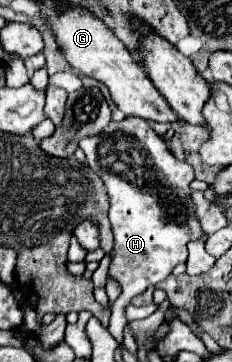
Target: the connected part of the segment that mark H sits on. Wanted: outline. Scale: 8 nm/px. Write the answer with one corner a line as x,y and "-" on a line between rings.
125,118
111,122
99,136
81,140
79,148
85,152
89,168
103,180
111,198
109,220
115,234
115,248
109,276
123,286
123,292
111,304
109,332
121,344
129,300
165,280
177,264
187,260
189,240
205,236
195,214
195,204
191,202
189,184
195,172
167,150
165,140
145,120

